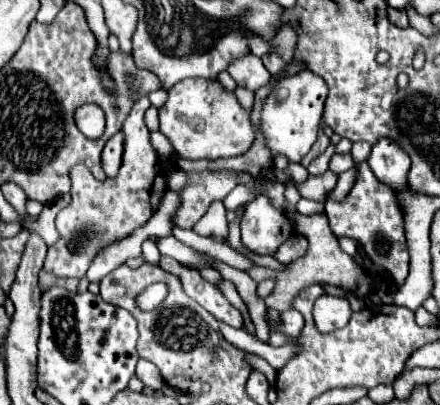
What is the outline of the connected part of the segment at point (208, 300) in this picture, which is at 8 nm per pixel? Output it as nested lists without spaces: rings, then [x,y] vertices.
[[[162,257],[160,259],[160,267],[164,271],[176,273],[182,281],[182,287],[186,291],[188,297],[192,297],[194,301],[198,301],[206,311],[210,311],[216,319],[232,325],[232,327],[242,327],[242,315],[226,301],[226,297],[212,285],[206,283],[198,271],[194,269],[186,269],[182,267],[178,261]]]

